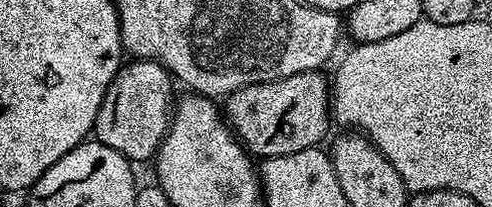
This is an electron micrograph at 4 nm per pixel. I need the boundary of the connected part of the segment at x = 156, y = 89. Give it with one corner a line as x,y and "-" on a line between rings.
126,60
115,75
115,79
107,87
103,95
103,103
99,103
99,115
95,115
92,136
107,147
111,147
111,151
119,151
119,155
126,157
130,163
145,161
148,157
149,160
156,158
161,140
169,132
171,124
171,110
175,105
173,85
175,86
174,78
158,61

